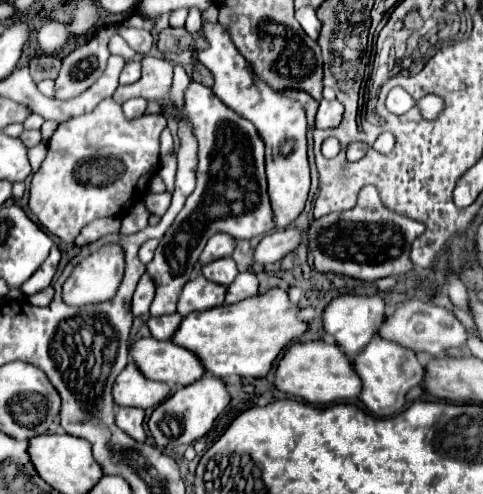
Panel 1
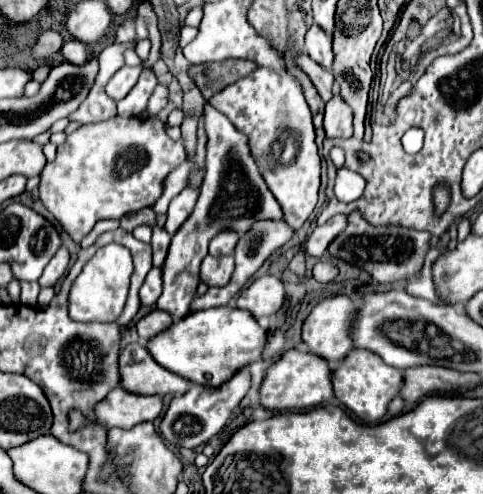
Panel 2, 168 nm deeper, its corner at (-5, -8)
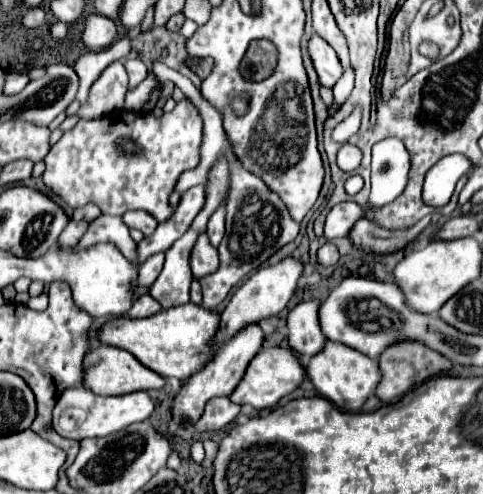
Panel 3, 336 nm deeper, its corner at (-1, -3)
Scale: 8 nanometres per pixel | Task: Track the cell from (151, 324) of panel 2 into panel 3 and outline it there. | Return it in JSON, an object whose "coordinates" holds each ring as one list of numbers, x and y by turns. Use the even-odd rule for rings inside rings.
{"coordinates":[[145,293,145,295,141,295,141,297,137,297,135,299,135,303,133,303,133,307,129,309,129,317,149,317,149,315,155,315,157,311,161,311,161,305,149,295,149,293]]}

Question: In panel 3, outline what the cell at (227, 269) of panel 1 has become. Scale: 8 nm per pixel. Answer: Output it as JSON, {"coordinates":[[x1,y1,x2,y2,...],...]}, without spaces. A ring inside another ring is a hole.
{"coordinates":[[201,233,193,245,193,253,191,257,193,259,193,275,195,279,199,279,201,275,209,275,217,269,217,263,219,263,219,255,217,255,217,249,209,243,209,237,205,233]]}

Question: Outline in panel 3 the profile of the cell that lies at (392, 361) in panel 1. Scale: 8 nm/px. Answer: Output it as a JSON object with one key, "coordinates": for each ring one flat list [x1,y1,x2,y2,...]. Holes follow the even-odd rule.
{"coordinates":[[327,341,325,347,311,357,311,361,305,367,309,381,313,387,331,403,335,403,339,409,345,411,361,411,361,405,369,397,369,393,375,391,381,375,377,361,361,355,359,351,353,351,351,347,345,347,335,341]]}

